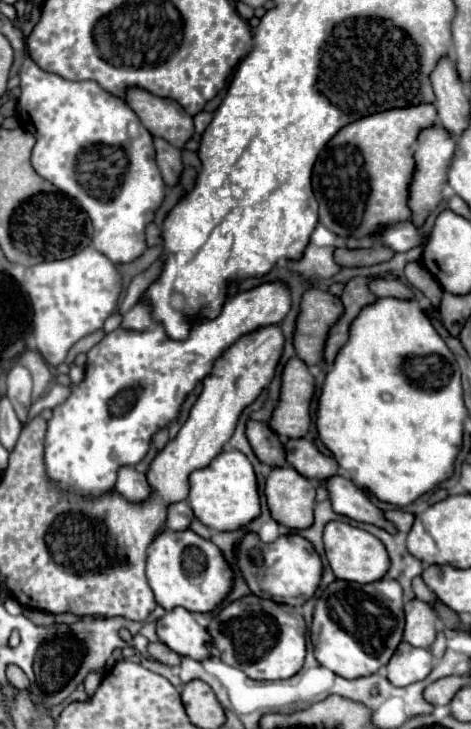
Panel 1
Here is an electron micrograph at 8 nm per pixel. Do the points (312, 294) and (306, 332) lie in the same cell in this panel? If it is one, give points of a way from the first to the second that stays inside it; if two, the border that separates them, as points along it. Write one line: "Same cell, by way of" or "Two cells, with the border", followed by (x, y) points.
Same cell, by way of (308, 313)

